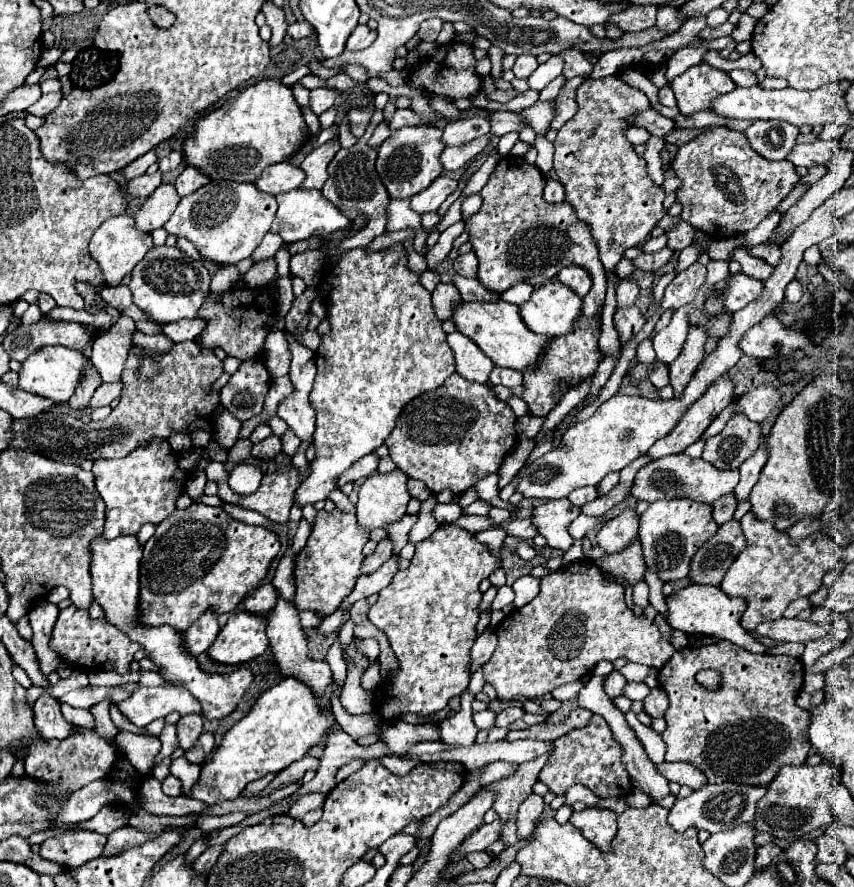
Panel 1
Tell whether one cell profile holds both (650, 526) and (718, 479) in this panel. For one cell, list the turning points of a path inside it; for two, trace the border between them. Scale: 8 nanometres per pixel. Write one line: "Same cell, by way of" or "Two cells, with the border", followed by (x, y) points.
Two cells, with the border (650, 503), (656, 502), (657, 500), (688, 498), (703, 504), (708, 504), (709, 506), (713, 507)

